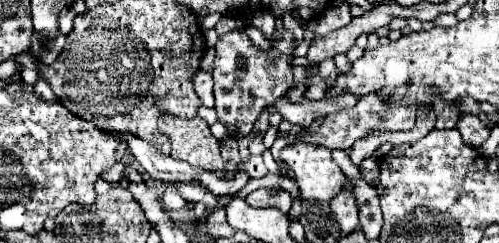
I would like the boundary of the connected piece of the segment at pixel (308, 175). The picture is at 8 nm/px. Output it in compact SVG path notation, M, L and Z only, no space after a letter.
M298 142L282 150L282 158L296 174L302 198L332 200L344 190L346 176L334 162L332 152L322 146Z

